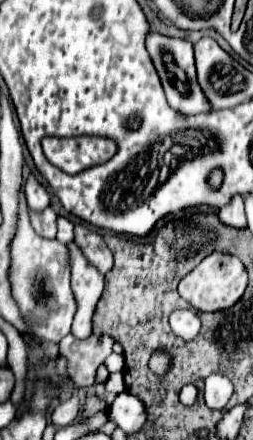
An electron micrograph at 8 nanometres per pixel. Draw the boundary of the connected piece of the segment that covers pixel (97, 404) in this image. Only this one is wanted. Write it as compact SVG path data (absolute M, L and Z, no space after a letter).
M88 396L86 398L86 404L84 404L84 416L96 412L96 410L102 410L102 408L108 408L108 404L96 396Z

